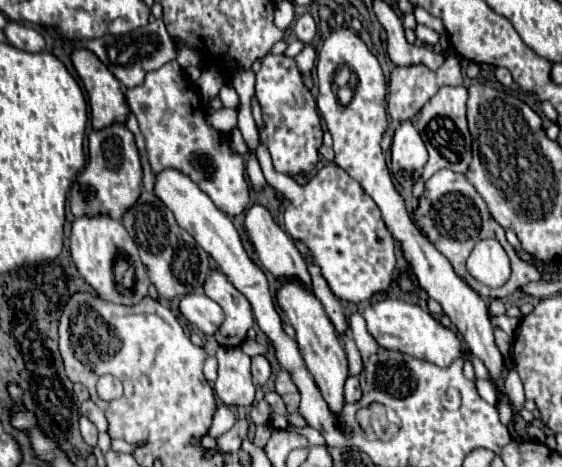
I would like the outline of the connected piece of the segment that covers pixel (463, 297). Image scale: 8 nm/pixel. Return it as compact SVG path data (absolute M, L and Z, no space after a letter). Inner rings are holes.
M336 29L330 33L330 37L322 43L318 51L318 61L316 61L316 77L318 77L318 113L330 131L334 139L334 153L336 153L336 165L340 165L350 177L354 177L362 189L374 199L374 203L380 207L382 217L386 227L390 229L392 237L400 241L404 259L408 259L412 273L418 281L418 285L442 305L444 313L450 317L450 321L456 325L460 337L466 341L468 349L472 355L476 355L488 369L492 385L496 387L498 393L498 411L500 411L500 421L504 425L510 423L512 419L512 407L510 399L506 397L504 391L504 379L506 379L506 369L504 369L504 359L502 353L496 347L492 325L488 319L488 307L480 299L480 295L470 289L452 269L448 259L418 231L418 227L410 221L410 215L406 211L404 199L396 191L390 171L386 167L386 157L382 153L380 141L382 135L388 127L388 113L386 113L386 79L382 75L378 59L368 51L364 41L350 29ZM342 67L348 67L352 73L352 85L354 85L354 97L352 101L342 107L338 99L338 85L336 85L336 75Z

